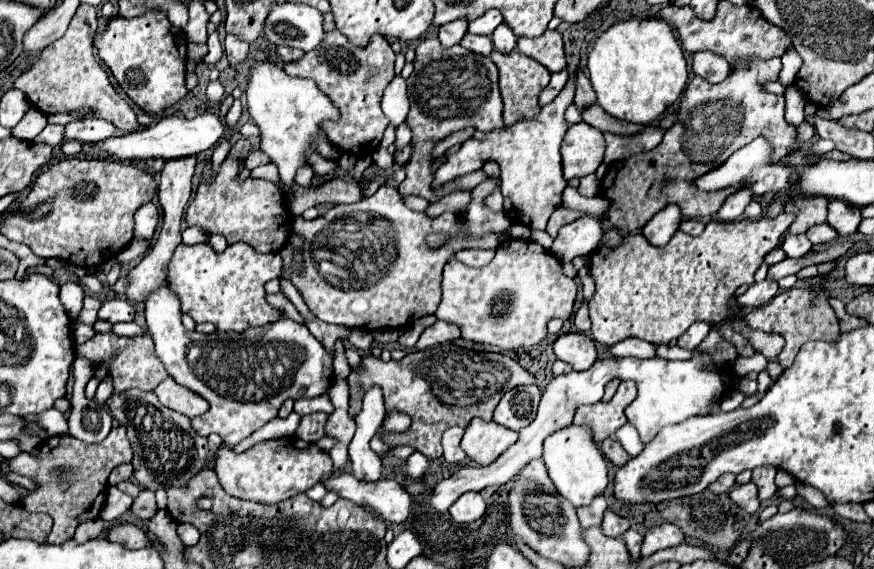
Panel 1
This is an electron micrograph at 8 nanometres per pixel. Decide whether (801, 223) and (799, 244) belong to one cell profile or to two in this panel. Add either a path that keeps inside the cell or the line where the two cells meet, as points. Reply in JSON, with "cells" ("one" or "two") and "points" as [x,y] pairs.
{"cells":"two","points":[[784,240],[790,235],[805,234]]}

